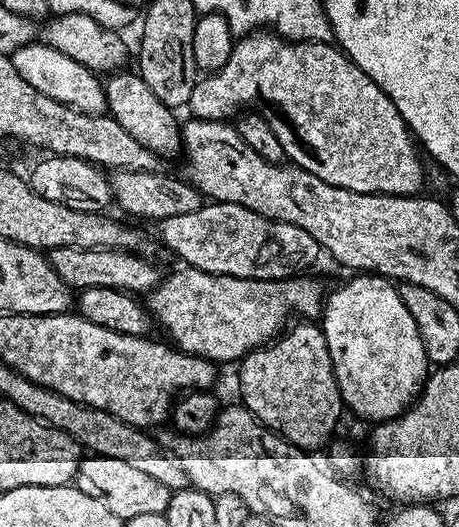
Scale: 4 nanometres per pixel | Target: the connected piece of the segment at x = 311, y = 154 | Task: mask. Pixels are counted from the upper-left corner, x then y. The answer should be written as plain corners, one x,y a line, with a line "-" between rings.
265,29
238,38
227,65
198,78
195,89
191,89
188,114
194,119
220,120
222,115
217,107
237,107
247,102
249,95
257,95
260,91
285,95
285,123
278,122
275,130
281,136
285,159
290,164
302,167
307,173
339,189
368,195
416,196
420,192
417,190
425,183
425,171
421,168
422,156
409,128
401,120
399,109
395,109
383,89
375,85
363,69
356,67
344,51
329,46
328,42
290,41

